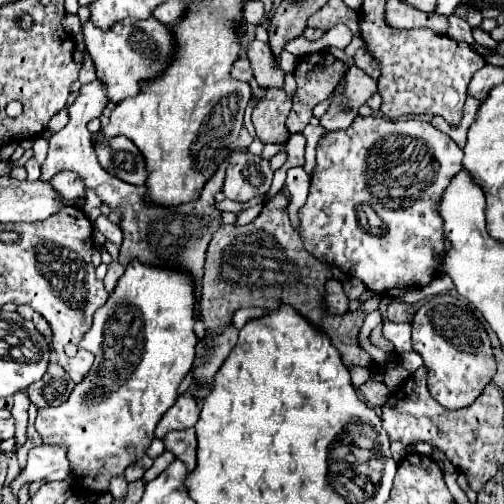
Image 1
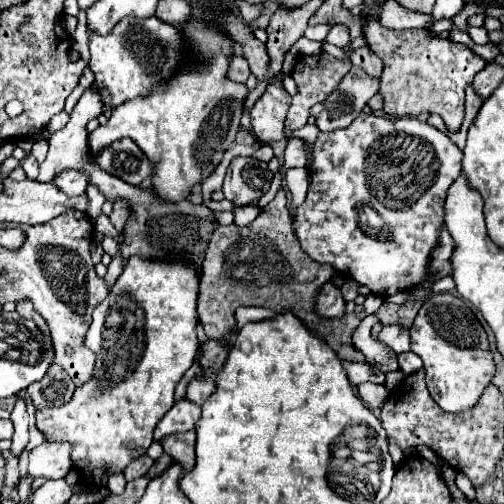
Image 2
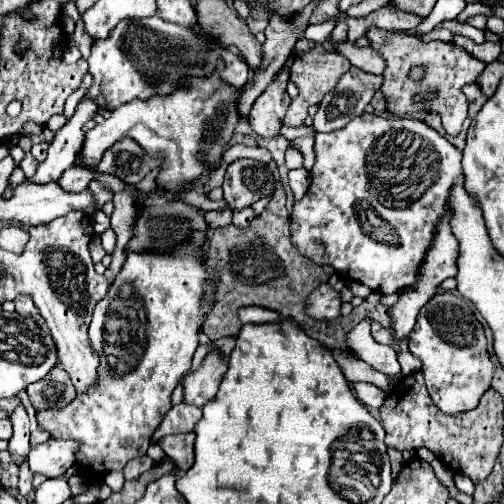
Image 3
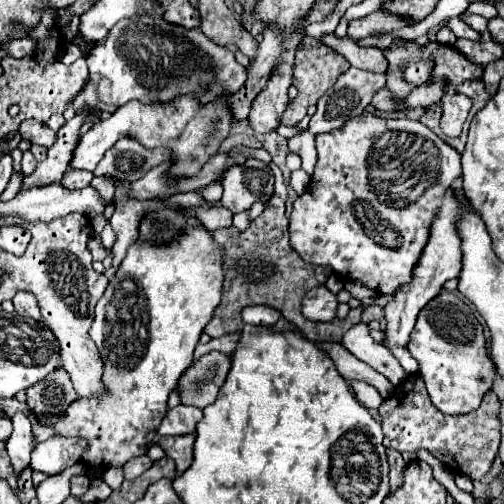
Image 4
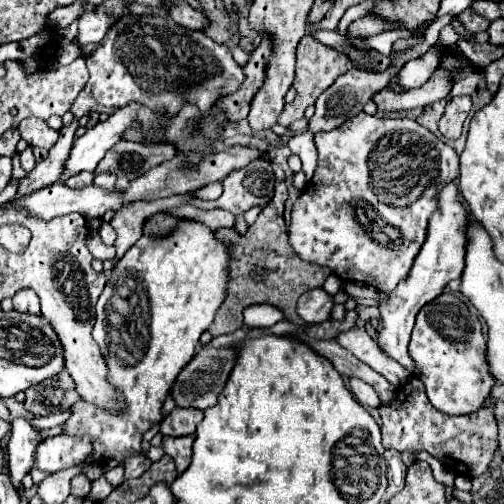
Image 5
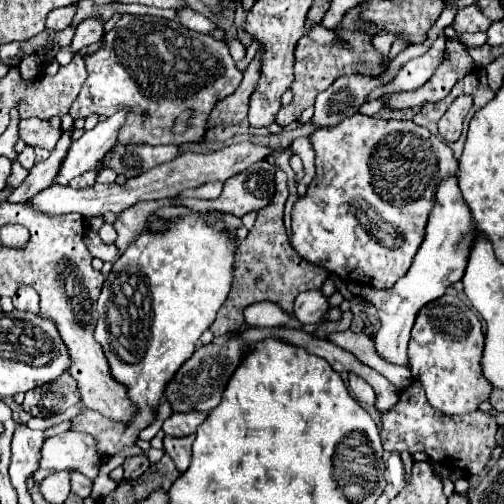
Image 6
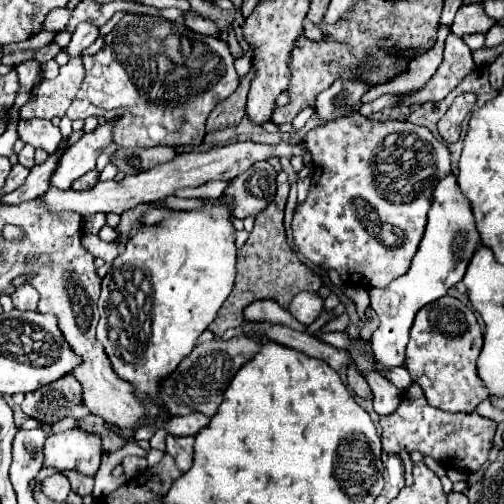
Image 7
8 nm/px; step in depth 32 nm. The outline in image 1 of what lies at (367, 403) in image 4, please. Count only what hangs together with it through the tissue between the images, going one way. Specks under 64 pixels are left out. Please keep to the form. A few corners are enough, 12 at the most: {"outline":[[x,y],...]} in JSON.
{"outline":[[371,380],[359,387],[364,400],[382,407],[391,394],[384,383]]}

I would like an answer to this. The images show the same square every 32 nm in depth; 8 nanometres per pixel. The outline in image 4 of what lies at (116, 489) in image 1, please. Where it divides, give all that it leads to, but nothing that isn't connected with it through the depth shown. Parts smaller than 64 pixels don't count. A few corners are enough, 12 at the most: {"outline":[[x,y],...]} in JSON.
{"outline":[[106,468],[102,478],[110,488],[120,488],[122,468]]}

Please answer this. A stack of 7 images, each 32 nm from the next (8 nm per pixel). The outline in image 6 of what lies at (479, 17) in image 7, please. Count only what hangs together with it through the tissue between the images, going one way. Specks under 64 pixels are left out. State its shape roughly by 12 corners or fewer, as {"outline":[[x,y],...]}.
{"outline":[[478,6],[456,12],[454,30],[486,32],[492,20]]}

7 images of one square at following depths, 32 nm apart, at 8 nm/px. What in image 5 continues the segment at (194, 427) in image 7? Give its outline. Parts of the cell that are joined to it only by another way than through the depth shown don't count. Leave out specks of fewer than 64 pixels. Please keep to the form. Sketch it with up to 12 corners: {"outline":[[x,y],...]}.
{"outline":[[174,408],[162,420],[164,436],[188,436],[196,432],[204,412]]}

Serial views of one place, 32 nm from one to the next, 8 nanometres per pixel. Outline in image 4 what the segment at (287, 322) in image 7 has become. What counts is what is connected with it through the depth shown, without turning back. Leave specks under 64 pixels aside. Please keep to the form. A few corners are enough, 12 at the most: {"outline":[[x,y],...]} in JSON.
{"outline":[[268,306],[242,310],[244,324],[274,326],[280,312]]}

